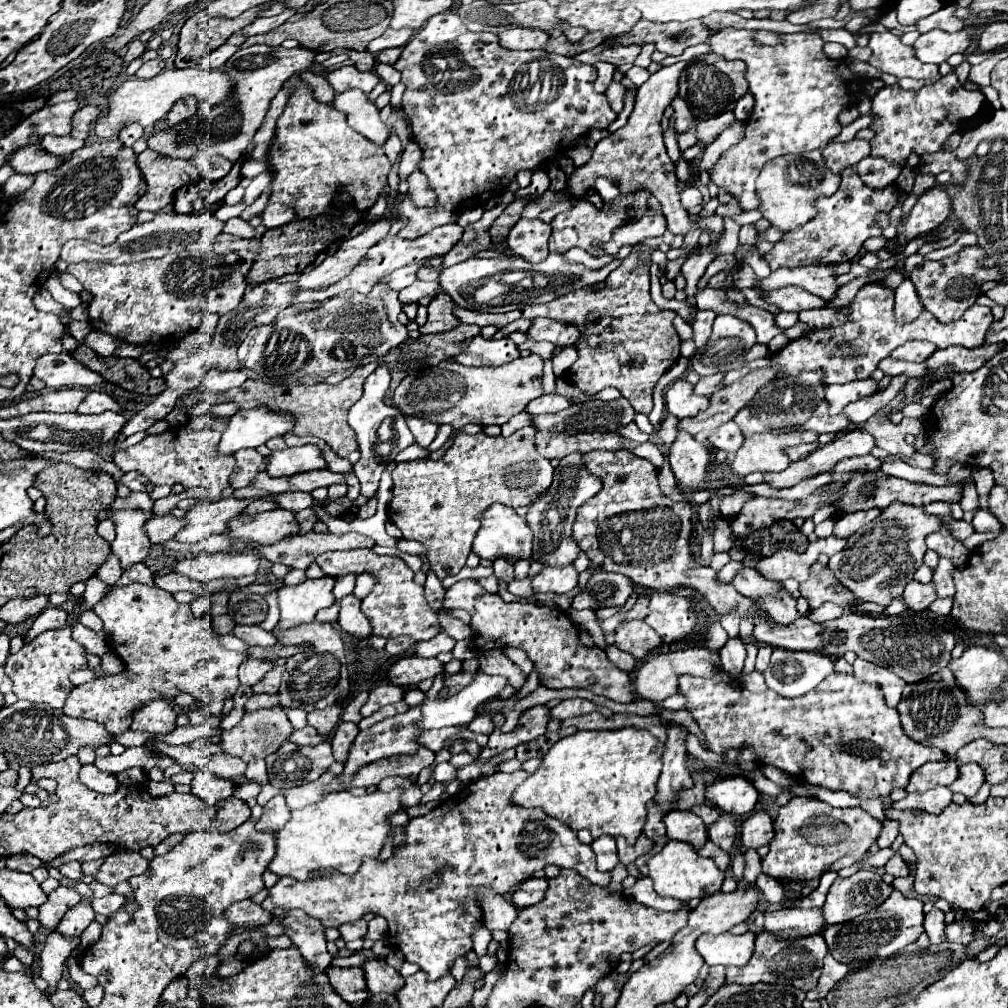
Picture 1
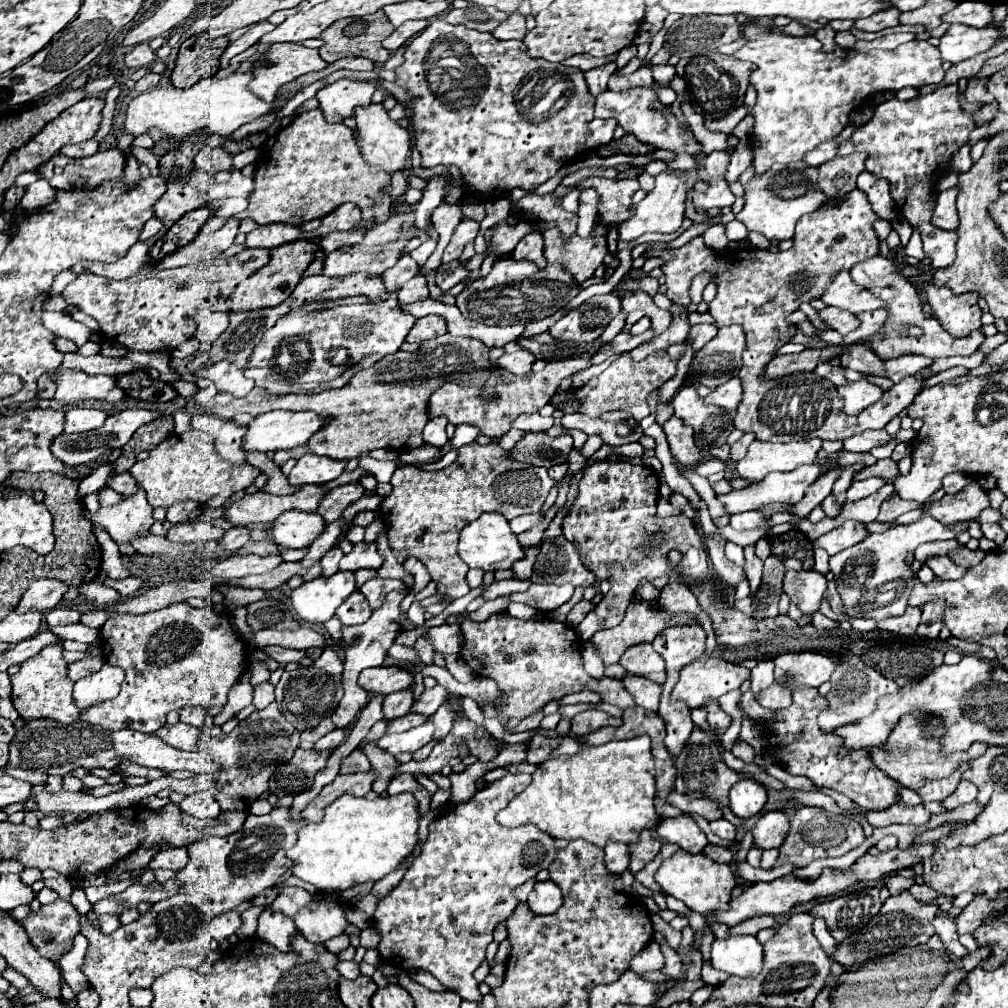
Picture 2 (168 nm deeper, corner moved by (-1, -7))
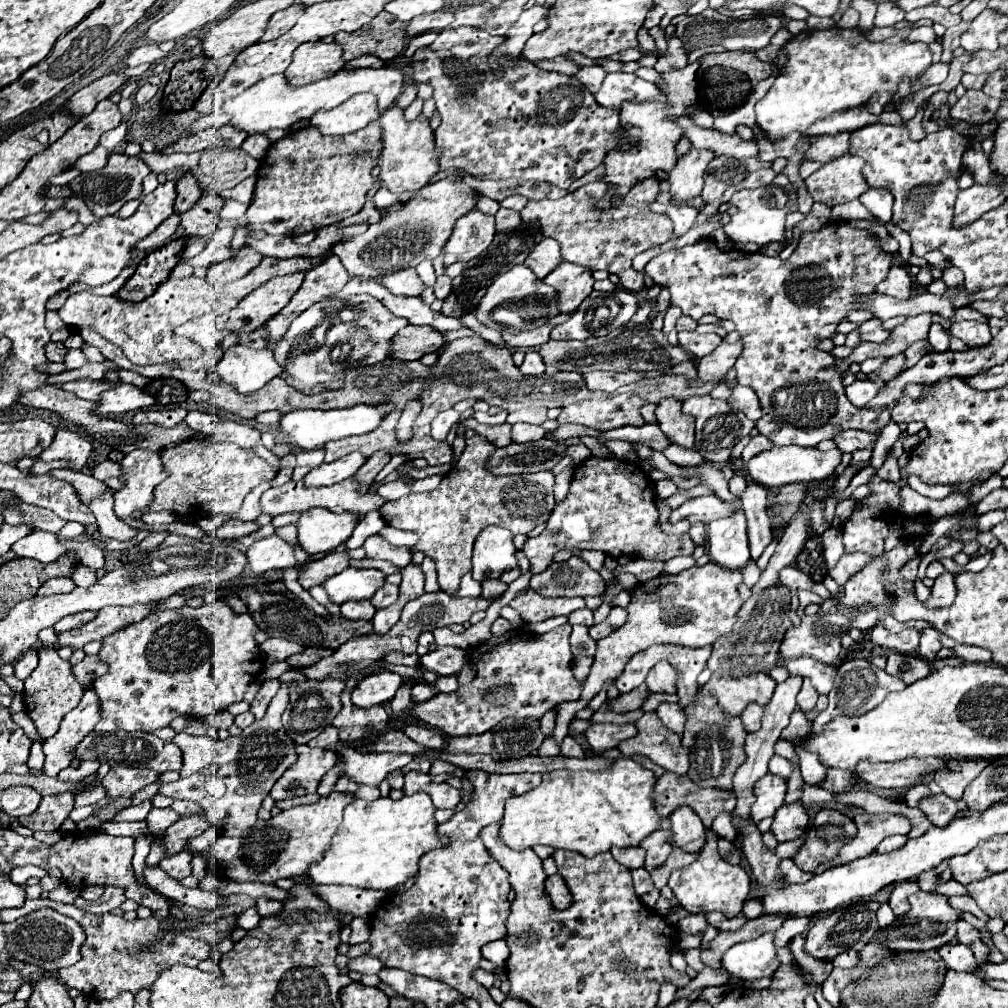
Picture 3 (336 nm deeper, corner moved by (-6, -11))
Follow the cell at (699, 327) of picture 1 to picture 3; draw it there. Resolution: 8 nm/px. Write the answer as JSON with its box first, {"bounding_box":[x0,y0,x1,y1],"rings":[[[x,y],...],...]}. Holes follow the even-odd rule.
{"bounding_box":[679,332,721,358],"rings":[[[679,332],[679,346],[695,358],[711,354],[721,344],[717,334],[699,334],[699,332]]]}

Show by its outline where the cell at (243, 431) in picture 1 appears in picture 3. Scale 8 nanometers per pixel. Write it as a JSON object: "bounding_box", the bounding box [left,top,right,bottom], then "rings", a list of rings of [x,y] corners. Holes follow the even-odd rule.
{"bounding_box":[279,402,393,450],"rings":[[[385,402],[379,406],[369,406],[369,404],[355,404],[351,408],[343,410],[295,410],[283,416],[279,424],[279,434],[285,442],[299,446],[303,450],[313,450],[321,448],[331,440],[341,440],[347,436],[361,436],[367,432],[373,432],[381,420],[387,416],[387,412],[393,410],[393,404]]]}

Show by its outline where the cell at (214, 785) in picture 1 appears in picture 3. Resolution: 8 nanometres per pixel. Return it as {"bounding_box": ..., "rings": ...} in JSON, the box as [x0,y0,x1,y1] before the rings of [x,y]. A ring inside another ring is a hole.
{"bounding_box":[163,816,211,856],"rings":[[[189,816],[189,818],[181,818],[179,822],[175,822],[173,826],[169,826],[169,830],[163,834],[163,844],[165,844],[165,852],[167,856],[175,856],[177,852],[185,850],[187,842],[195,836],[199,836],[203,830],[207,830],[211,824],[203,818],[203,816]]]}

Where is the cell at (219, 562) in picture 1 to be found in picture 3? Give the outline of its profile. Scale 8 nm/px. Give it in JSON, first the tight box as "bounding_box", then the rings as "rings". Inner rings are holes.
{"bounding_box":[247,534,295,574],"rings":[[[277,534],[257,540],[247,552],[251,572],[261,574],[267,570],[283,570],[283,568],[295,566],[293,548],[295,544],[281,540]]]}

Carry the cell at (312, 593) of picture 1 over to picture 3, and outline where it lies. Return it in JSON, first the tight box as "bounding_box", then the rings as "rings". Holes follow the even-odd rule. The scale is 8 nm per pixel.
{"bounding_box":[323,568,385,604],"rings":[[[347,568],[341,574],[325,580],[323,588],[335,604],[343,604],[347,600],[369,600],[377,588],[385,584],[385,574],[381,570],[359,570]]]}

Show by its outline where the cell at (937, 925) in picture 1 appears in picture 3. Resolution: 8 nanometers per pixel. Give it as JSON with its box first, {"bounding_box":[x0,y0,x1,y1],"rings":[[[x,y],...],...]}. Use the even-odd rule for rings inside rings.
{"bounding_box":[957,920,989,964],"rings":[[[959,920],[959,922],[957,922],[957,940],[973,950],[975,960],[977,960],[979,964],[985,962],[985,956],[989,954],[989,946],[983,944],[981,934],[979,934],[977,928],[973,928],[973,926],[967,924],[965,920]]]}

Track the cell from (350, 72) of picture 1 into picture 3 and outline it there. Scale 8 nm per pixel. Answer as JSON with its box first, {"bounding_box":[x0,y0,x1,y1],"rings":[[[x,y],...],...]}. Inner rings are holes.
{"bounding_box":[311,94,379,136],"rings":[[[357,94],[333,110],[321,110],[311,118],[311,126],[325,136],[345,136],[365,128],[379,118],[377,98],[373,94]]]}

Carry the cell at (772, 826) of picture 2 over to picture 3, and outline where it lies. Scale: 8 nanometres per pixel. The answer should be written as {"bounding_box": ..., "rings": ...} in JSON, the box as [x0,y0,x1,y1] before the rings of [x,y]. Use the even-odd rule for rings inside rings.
{"bounding_box":[771,802,809,842],"rings":[[[795,802],[795,804],[785,804],[777,810],[771,832],[777,836],[779,842],[789,842],[799,838],[807,830],[807,826],[809,826],[809,814],[805,806]]]}

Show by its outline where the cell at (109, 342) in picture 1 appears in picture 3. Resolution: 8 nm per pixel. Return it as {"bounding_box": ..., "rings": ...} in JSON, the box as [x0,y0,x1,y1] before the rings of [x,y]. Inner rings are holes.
{"bounding_box":[63,350,87,372],"rings":[[[69,350],[63,364],[65,364],[65,370],[69,372],[69,370],[75,370],[75,368],[81,368],[85,362],[87,360],[85,360],[85,356],[83,356],[81,350]]]}

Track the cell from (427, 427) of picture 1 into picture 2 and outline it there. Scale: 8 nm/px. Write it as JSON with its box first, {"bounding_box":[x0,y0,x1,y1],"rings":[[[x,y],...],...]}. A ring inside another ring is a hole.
{"bounding_box":[422,416,448,448],"rings":[[[444,416],[430,420],[430,422],[424,426],[424,432],[422,432],[424,442],[430,444],[430,446],[436,446],[436,448],[442,448],[442,446],[448,442],[446,424],[448,424],[448,420],[444,420]]]}

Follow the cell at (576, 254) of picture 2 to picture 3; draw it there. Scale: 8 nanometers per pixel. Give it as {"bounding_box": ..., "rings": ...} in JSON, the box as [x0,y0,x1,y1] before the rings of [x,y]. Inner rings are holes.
{"bounding_box":[543,262,595,314],"rings":[[[561,262],[543,282],[555,288],[559,314],[571,314],[591,294],[595,280],[587,268]]]}

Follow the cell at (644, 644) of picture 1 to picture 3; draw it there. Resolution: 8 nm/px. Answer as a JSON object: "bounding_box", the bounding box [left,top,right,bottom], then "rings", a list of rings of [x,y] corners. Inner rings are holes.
{"bounding_box":[645,662,677,694],"rings":[[[659,662],[655,668],[651,668],[649,676],[645,678],[645,684],[651,692],[665,692],[675,694],[677,692],[677,672],[669,662]]]}

